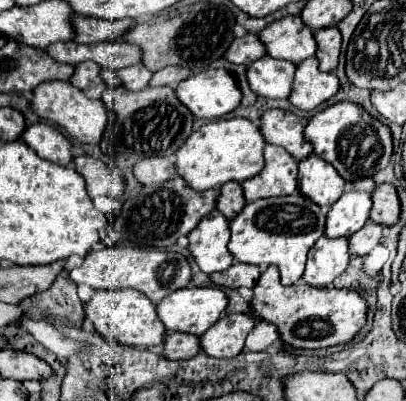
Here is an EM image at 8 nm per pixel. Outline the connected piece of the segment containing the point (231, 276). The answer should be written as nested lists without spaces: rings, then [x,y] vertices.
[[[233,263],[229,269],[209,275],[209,279],[219,287],[239,289],[239,287],[253,287],[259,275],[261,275],[259,267],[245,267],[245,263]]]

